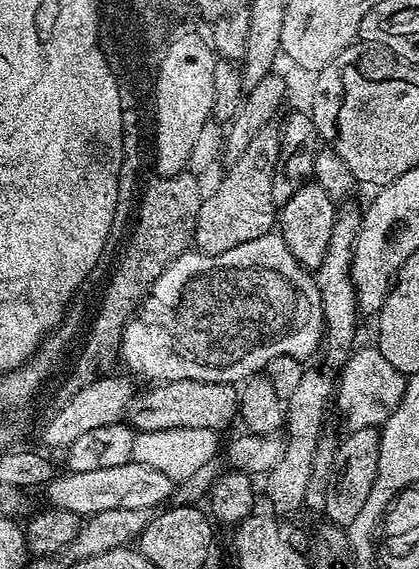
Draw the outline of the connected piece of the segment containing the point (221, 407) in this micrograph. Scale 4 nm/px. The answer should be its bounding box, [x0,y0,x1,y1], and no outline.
[125,381,239,433]

